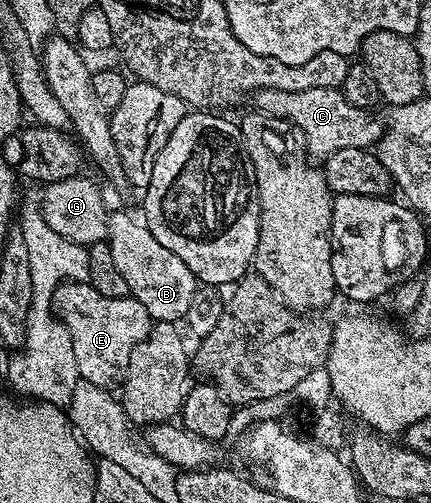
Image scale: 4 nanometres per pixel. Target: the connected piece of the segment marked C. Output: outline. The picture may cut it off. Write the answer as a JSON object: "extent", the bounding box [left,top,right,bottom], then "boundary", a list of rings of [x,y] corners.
{"extent":[251,89,383,159],"boundary":[[[258,89],[252,94],[251,100],[253,100],[252,108],[256,110],[256,112],[266,113],[267,115],[271,115],[275,119],[283,119],[287,123],[291,123],[295,127],[299,127],[299,131],[302,133],[302,135],[305,136],[305,143],[308,152],[312,154],[314,158],[318,157],[317,159],[327,158],[335,151],[339,151],[340,149],[346,149],[347,147],[372,150],[374,146],[376,146],[377,142],[381,140],[381,134],[383,132],[382,118],[380,116],[377,118],[375,115],[376,112],[367,109],[360,109],[359,107],[355,107],[351,103],[347,103],[347,99],[345,98],[344,93],[342,93],[340,89],[308,89],[307,91],[281,91],[279,89]]]}

